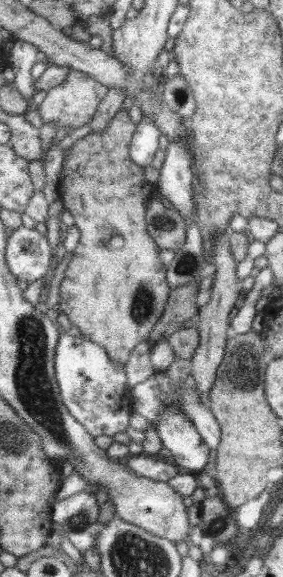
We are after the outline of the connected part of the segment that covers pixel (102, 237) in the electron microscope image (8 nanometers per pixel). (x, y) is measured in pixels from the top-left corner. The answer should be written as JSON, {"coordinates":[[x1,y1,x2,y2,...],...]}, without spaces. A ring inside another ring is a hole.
{"coordinates":[[121,108,121,110,117,111,116,115,114,115,114,118,110,120,110,124,108,124,108,128,106,128,106,130,102,130,102,132,98,132,98,134,96,134,96,132,90,132,86,135,86,137,84,137,84,139,78,140,78,142,76,142,72,148,66,150,66,154,64,154,66,160,63,161,63,168,61,170,61,185,59,190,59,197,62,200,65,209,72,214,75,225,78,228,78,231,80,231,79,244,73,251,74,255,72,256,70,263,68,263,68,269,66,269,66,273,64,273,64,277,59,287,59,305,62,309,61,312,68,315,70,323,74,327,78,327,78,329,80,329,82,336,88,338,94,343,97,343,98,345,101,345,106,350,110,359,120,361,121,363,124,363,124,365,128,361,128,356,131,354,131,351,141,341,144,341,149,337,151,331,156,325,156,322,162,317,171,290,165,276,167,267,162,264,159,256,162,249,154,243,152,236,147,230,147,207,151,200,154,199,154,196,158,193,158,187,157,184,150,183,147,180,146,175,144,175,144,167,136,165,131,160,131,155,129,154,129,143,132,141,136,129,137,125,130,118,128,110]]}

